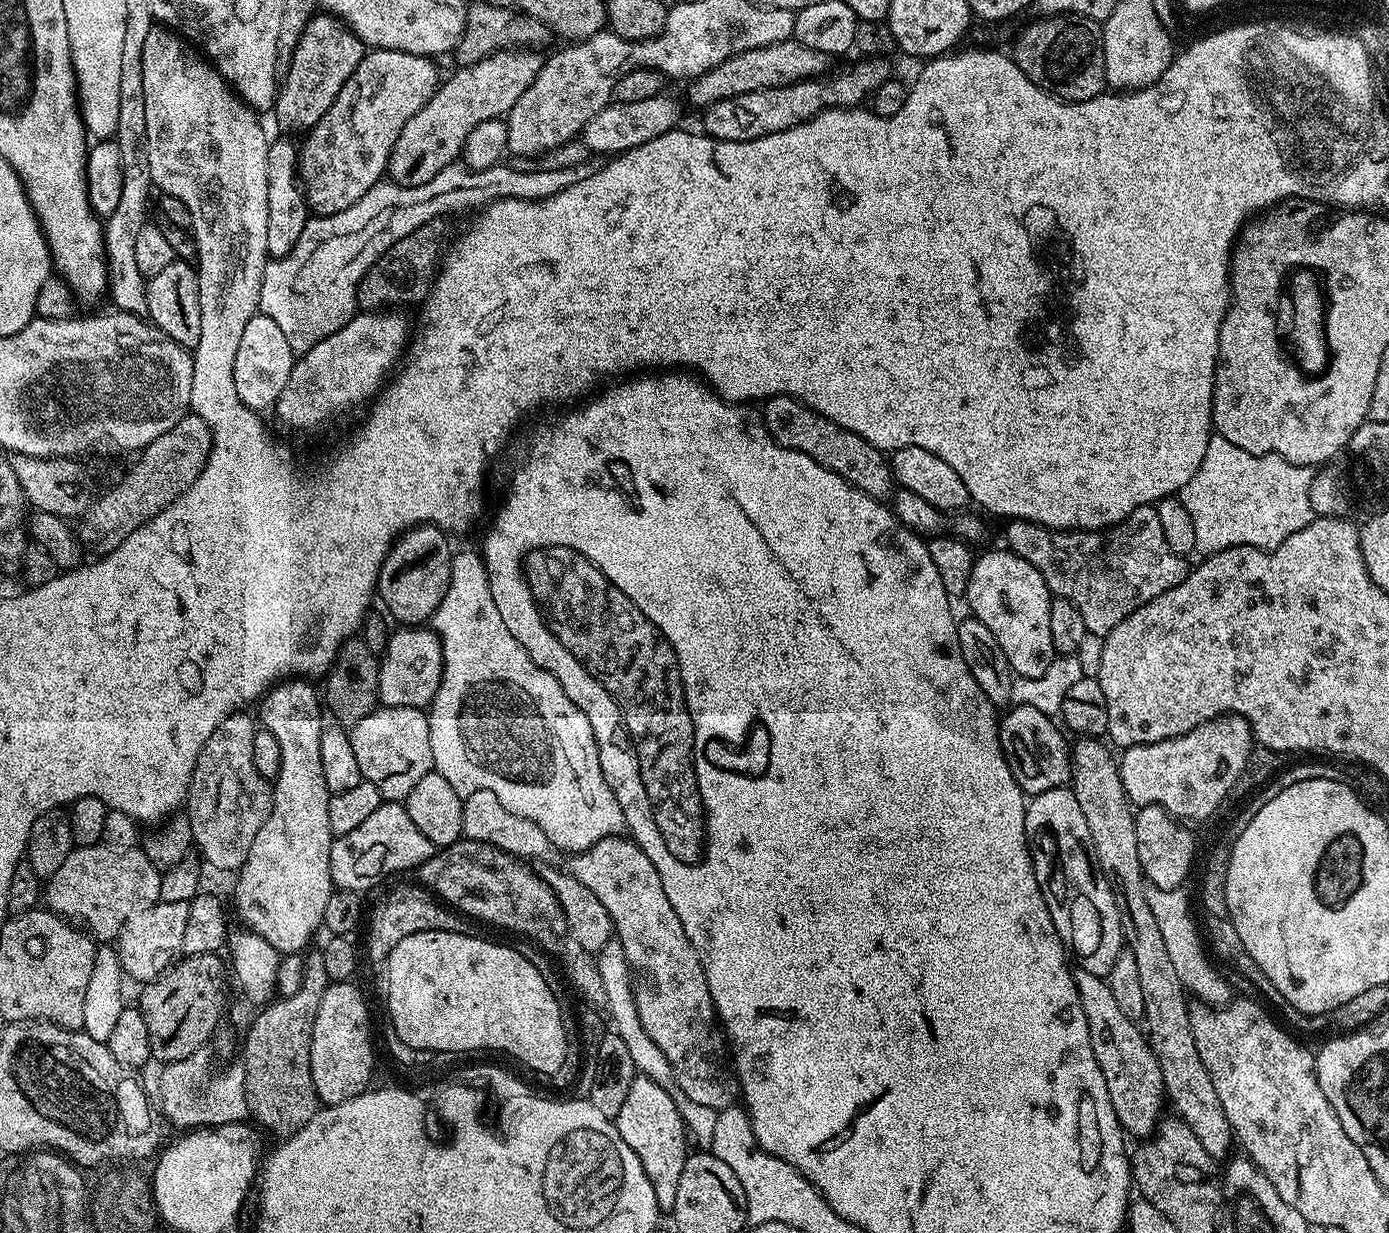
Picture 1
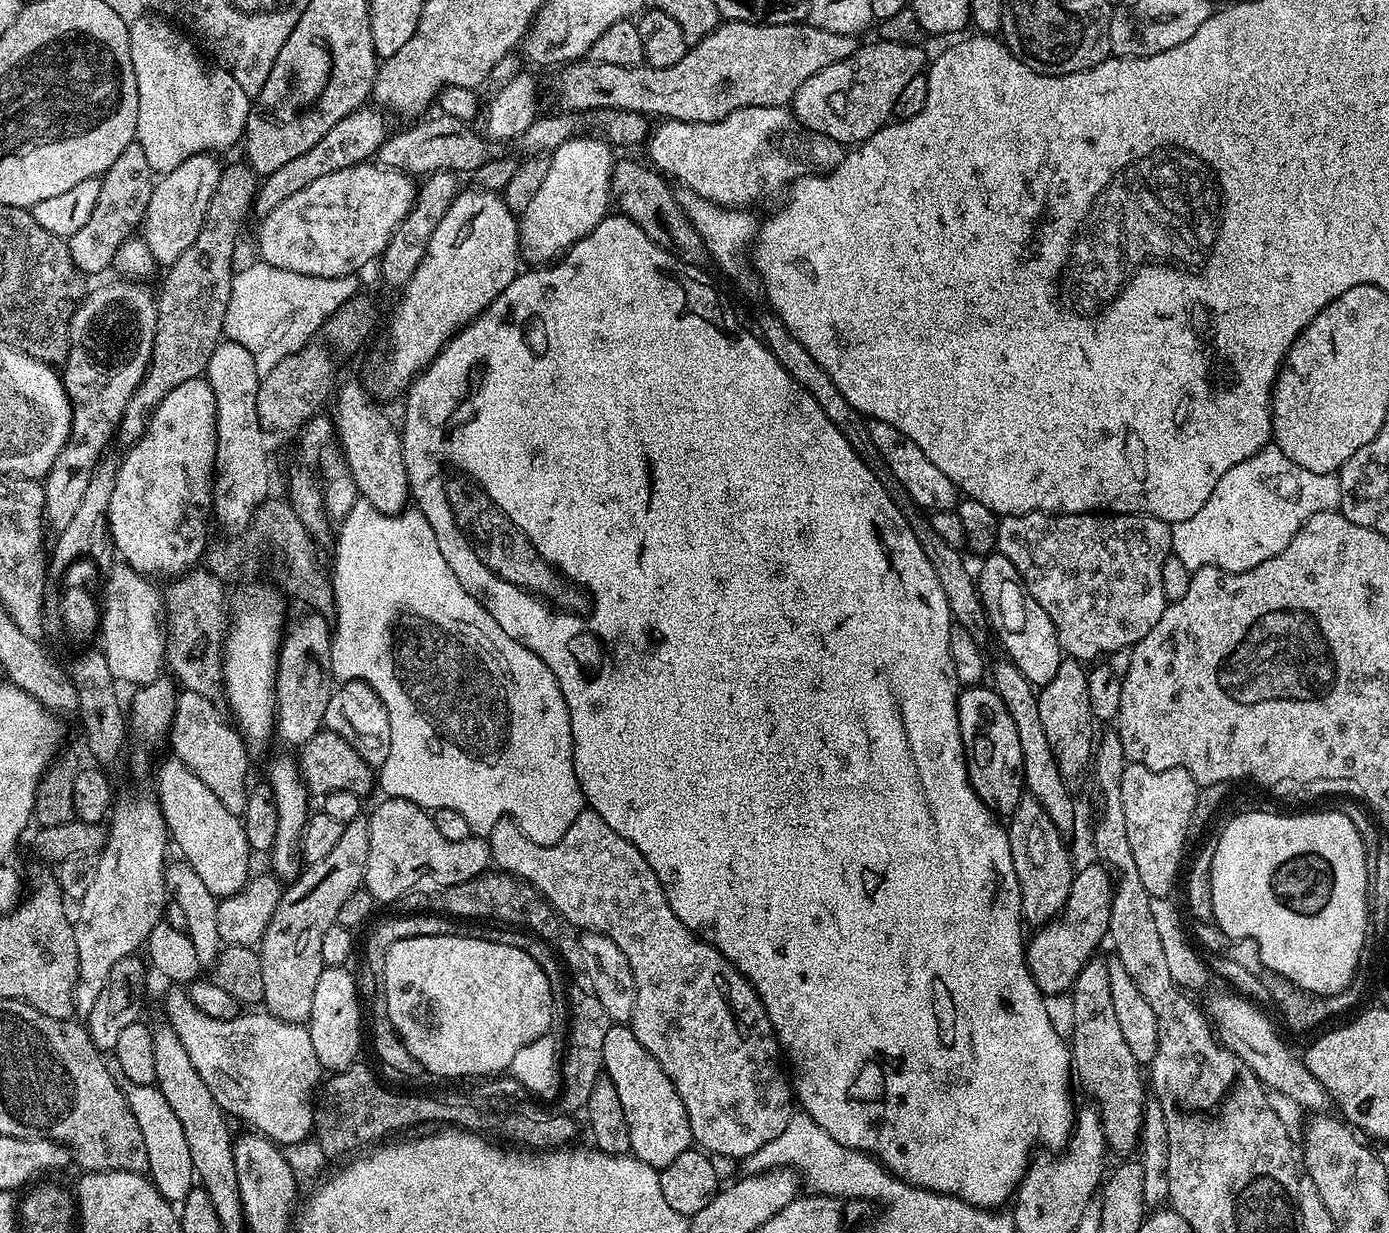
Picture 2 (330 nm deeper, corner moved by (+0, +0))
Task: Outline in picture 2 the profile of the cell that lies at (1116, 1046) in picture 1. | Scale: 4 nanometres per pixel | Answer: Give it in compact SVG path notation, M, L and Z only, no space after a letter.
M1031 794L1021 796L1018 806L1010 813L1006 831L1010 842L1010 858L1014 858L1014 874L1020 891L1020 915L1028 926L1043 926L1055 920L1064 910L1074 875L1068 857L1065 837L1050 822L1050 814Z

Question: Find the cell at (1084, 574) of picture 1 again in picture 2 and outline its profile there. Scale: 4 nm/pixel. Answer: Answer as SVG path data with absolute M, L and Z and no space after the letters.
M1027 512L1021 516L1003 517L998 526L998 538L996 539L996 552L1001 556L1010 558L1014 570L1018 570L1018 574L1024 580L1024 585L1028 587L1028 592L1036 599L1038 606L1042 606L1042 610L1046 610L1046 614L1056 631L1061 653L1065 657L1081 662L1092 662L1123 648L1131 649L1133 644L1137 644L1139 640L1146 638L1146 634L1150 634L1154 622L1158 622L1158 618L1162 618L1166 607L1164 591L1162 590L1162 562L1166 562L1171 551L1172 529L1168 523L1165 520L1143 514L1045 514Z

